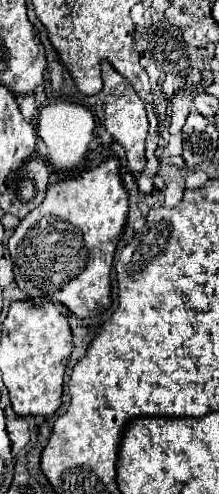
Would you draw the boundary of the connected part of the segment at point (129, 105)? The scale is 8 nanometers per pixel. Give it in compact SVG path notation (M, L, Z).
M106 61L102 63L102 79L104 79L104 93L106 93L106 123L104 123L106 131L112 135L112 139L116 139L126 149L128 169L130 169L130 173L136 175L146 165L144 141L148 137L148 117L146 117L144 103L134 93L134 89L128 83L124 83L126 79L120 77L116 73L116 69Z

